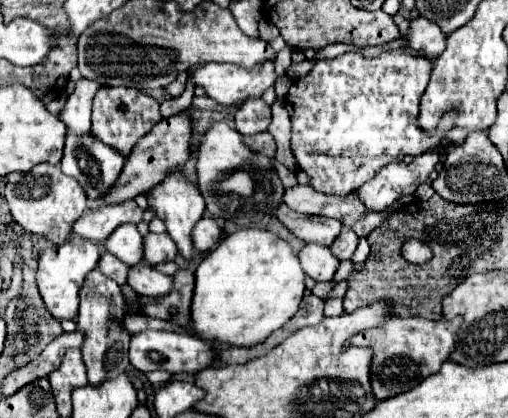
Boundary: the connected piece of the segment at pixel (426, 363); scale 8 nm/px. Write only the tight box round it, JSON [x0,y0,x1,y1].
[352,316,462,400]

